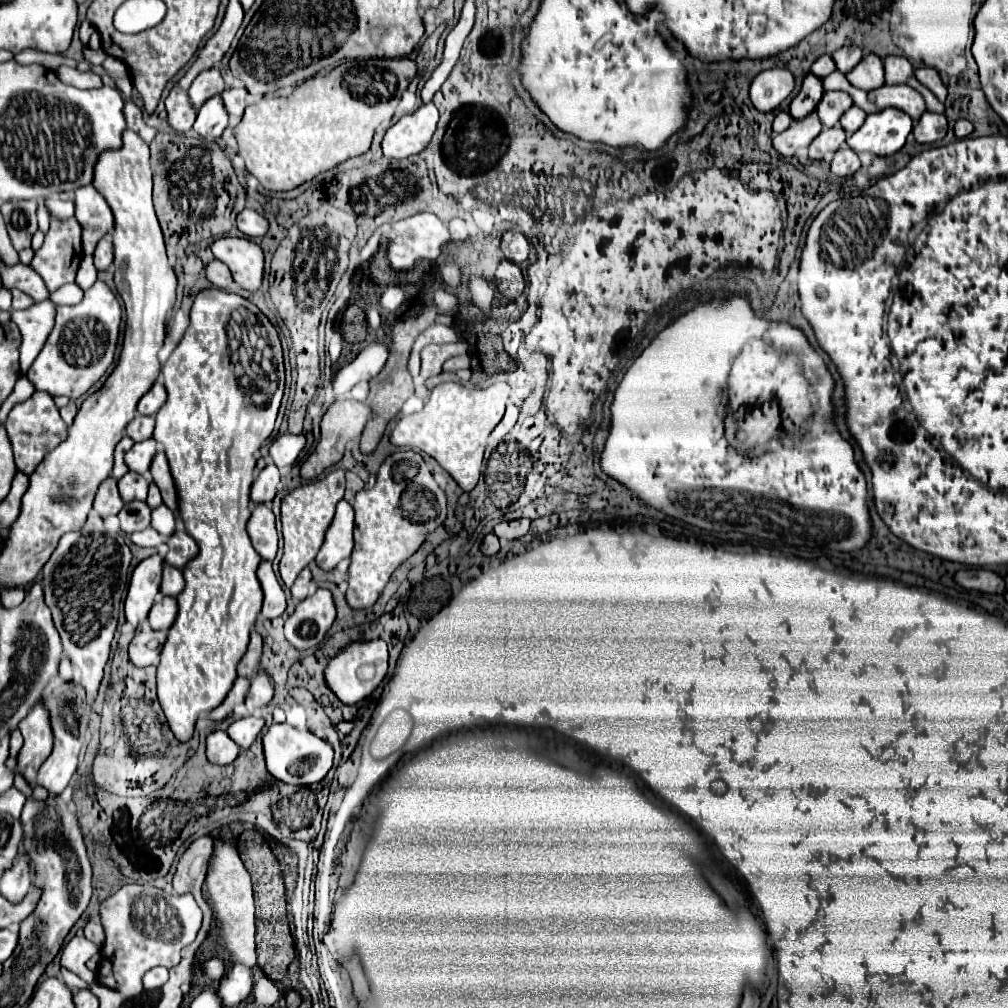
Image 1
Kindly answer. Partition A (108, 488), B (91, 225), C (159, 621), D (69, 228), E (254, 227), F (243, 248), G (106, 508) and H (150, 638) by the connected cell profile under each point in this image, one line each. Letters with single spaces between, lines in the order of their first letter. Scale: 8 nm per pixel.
A G
B
C
D
E
F
H

